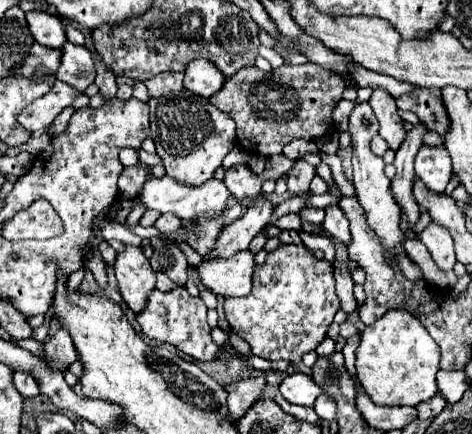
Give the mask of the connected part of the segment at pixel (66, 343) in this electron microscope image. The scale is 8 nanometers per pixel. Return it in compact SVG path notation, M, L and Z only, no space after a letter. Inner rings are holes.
M60 329L54 339L48 339L44 343L44 353L46 353L46 365L60 373L64 373L68 365L72 365L78 359L74 351L74 343L64 329Z

